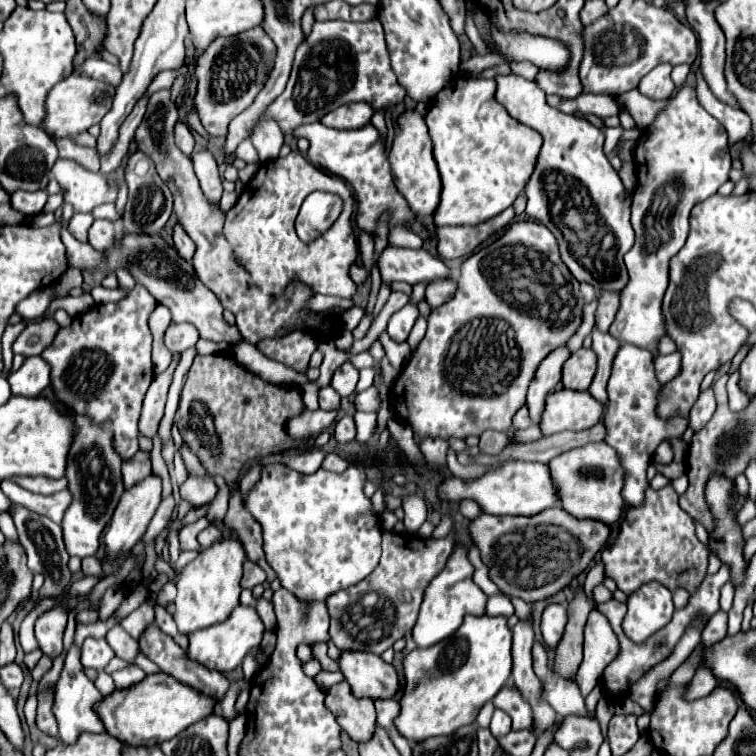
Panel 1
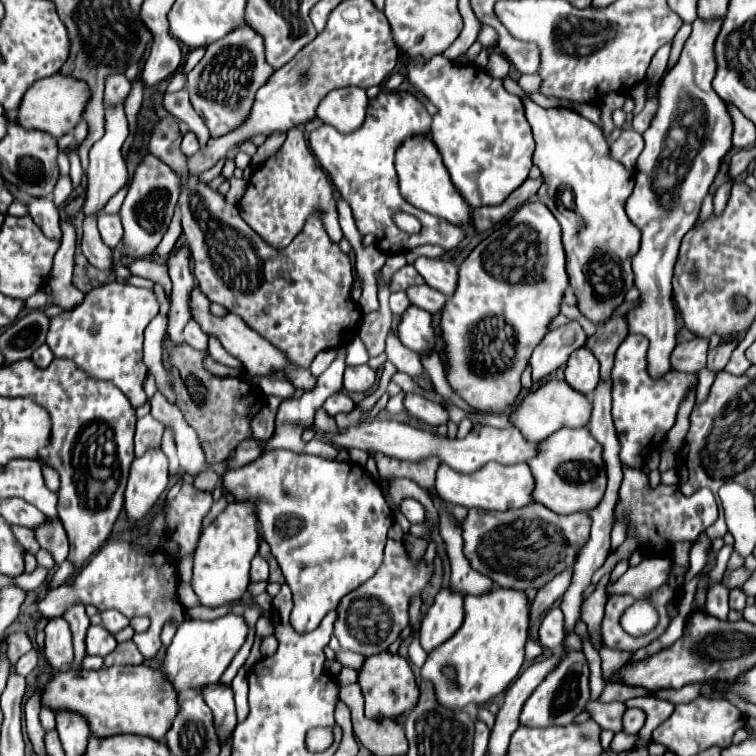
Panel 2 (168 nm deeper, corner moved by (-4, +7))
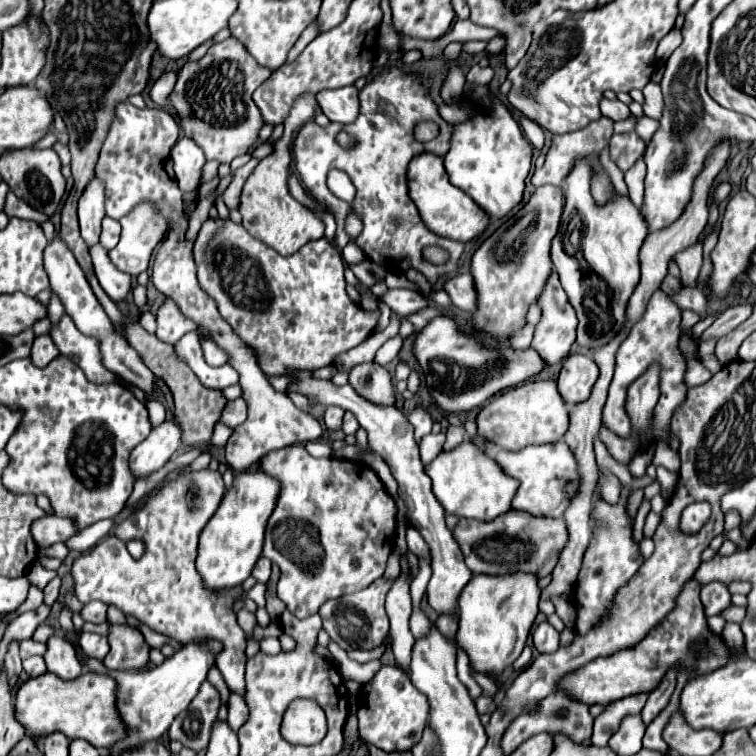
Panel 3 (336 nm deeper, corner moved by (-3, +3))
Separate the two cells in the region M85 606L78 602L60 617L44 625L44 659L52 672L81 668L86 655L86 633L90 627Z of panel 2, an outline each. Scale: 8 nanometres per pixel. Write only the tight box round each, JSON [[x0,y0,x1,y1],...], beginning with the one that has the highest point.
[[63,602,90,668],[44,616,74,672]]

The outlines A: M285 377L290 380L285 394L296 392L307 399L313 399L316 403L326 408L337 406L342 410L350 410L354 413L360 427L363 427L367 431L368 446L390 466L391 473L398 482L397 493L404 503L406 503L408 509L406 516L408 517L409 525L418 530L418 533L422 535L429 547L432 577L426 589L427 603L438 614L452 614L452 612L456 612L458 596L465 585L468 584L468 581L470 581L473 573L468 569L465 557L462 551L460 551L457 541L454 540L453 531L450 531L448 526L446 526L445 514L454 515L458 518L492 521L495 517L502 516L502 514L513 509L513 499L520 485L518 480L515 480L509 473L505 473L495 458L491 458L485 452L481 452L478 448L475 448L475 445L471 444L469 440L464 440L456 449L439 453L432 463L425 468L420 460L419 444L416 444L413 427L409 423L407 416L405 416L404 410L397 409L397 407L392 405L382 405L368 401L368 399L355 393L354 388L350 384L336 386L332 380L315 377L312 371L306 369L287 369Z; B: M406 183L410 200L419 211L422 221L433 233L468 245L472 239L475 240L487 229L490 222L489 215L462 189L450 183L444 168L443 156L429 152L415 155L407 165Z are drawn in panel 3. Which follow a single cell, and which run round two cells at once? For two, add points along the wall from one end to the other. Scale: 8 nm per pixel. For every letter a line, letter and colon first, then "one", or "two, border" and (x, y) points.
A: two, border (425, 468), (425, 473), (431, 481), (431, 491), (445, 513)
B: one

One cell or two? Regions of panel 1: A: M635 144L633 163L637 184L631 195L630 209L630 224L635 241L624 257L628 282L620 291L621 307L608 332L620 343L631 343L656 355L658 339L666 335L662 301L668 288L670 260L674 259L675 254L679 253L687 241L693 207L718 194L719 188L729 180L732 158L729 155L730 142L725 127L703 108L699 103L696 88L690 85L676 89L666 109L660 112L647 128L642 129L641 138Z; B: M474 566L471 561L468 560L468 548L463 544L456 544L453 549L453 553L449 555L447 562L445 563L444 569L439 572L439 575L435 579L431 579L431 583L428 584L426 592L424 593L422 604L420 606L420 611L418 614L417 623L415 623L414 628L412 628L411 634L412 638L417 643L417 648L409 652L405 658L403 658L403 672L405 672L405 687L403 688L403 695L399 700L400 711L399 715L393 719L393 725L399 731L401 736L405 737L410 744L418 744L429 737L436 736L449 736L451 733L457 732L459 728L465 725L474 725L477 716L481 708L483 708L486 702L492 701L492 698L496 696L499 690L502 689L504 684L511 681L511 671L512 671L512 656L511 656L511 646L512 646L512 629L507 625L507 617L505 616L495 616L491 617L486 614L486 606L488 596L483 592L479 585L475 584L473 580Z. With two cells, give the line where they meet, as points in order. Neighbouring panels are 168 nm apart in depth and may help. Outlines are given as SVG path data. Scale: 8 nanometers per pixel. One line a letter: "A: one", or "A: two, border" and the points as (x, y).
A: one
B: two, border (485, 614), (469, 614), (451, 635), (429, 647), (417, 647)

